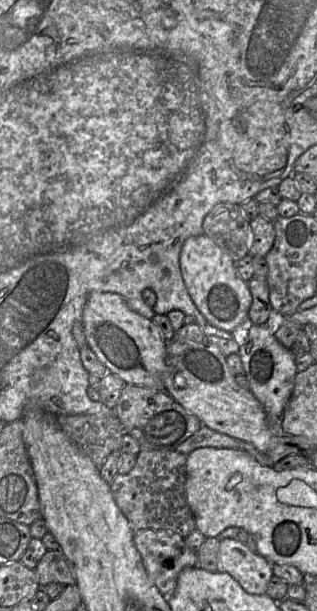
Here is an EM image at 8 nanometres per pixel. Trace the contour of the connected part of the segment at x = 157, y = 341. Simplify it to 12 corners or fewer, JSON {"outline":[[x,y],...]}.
{"outline":[[91,292],[87,346],[126,384],[165,391],[167,341],[117,293]]}

